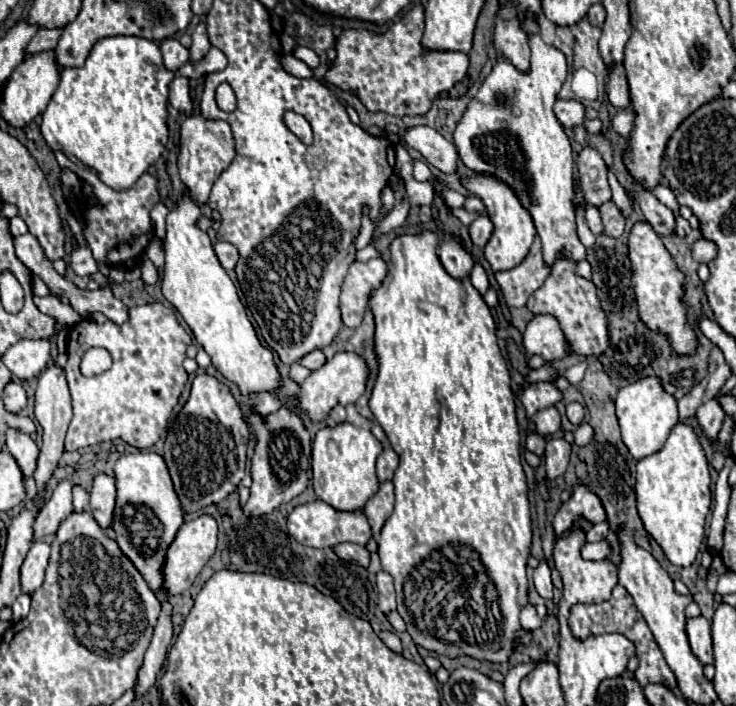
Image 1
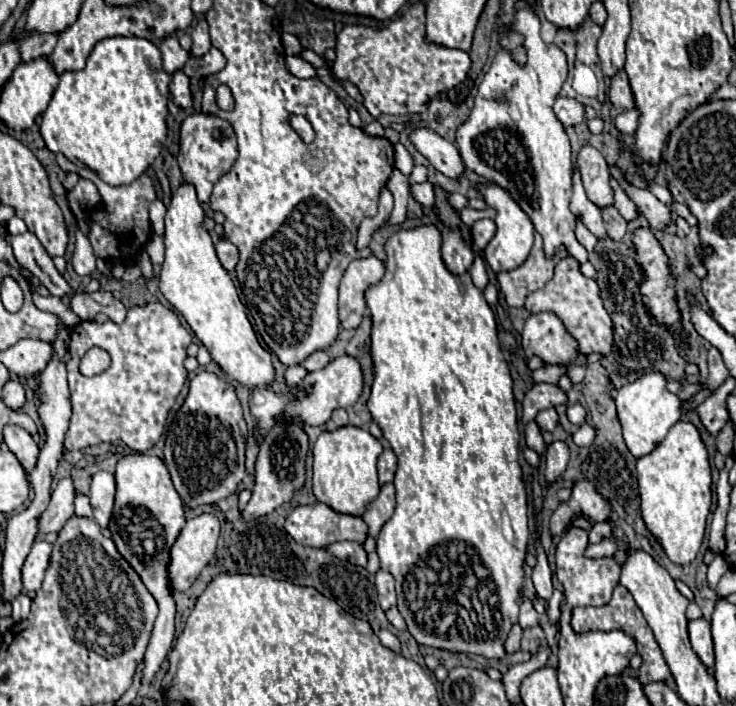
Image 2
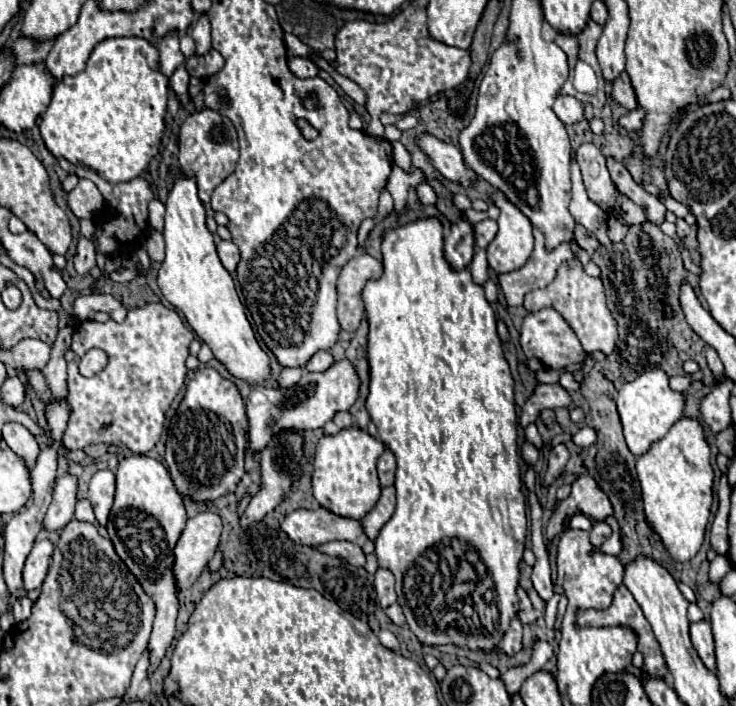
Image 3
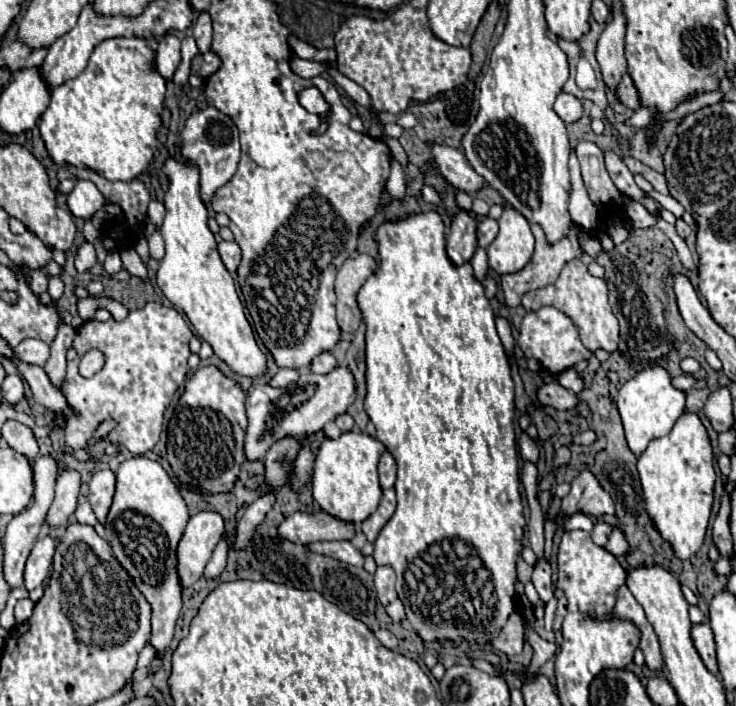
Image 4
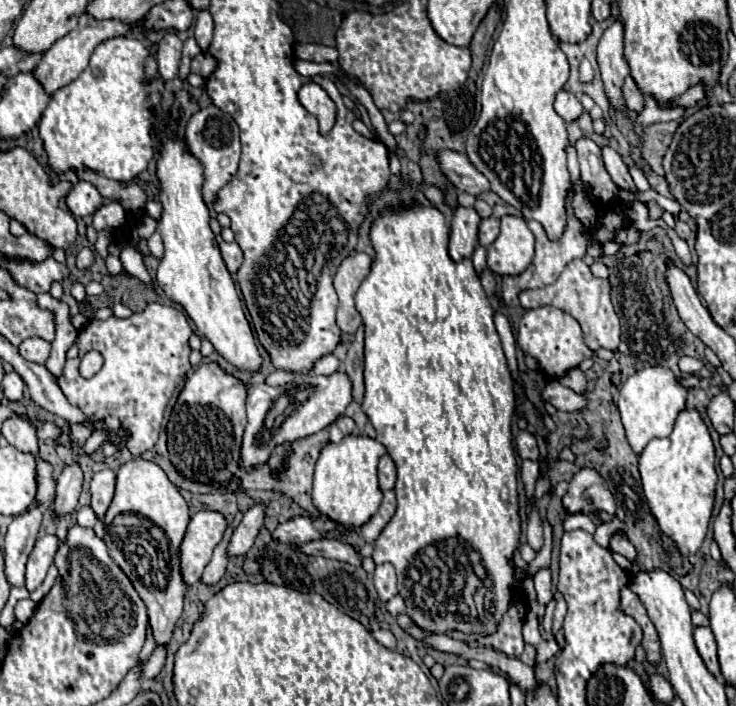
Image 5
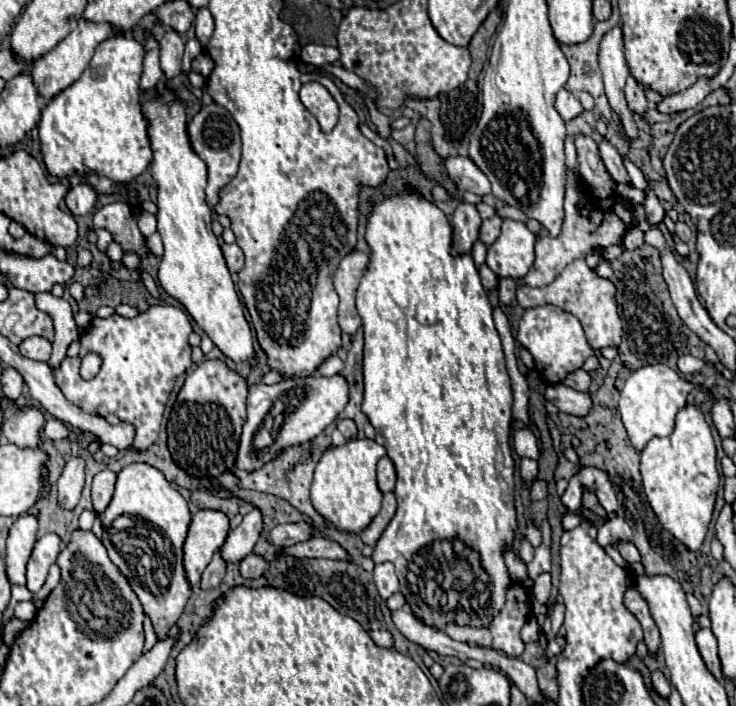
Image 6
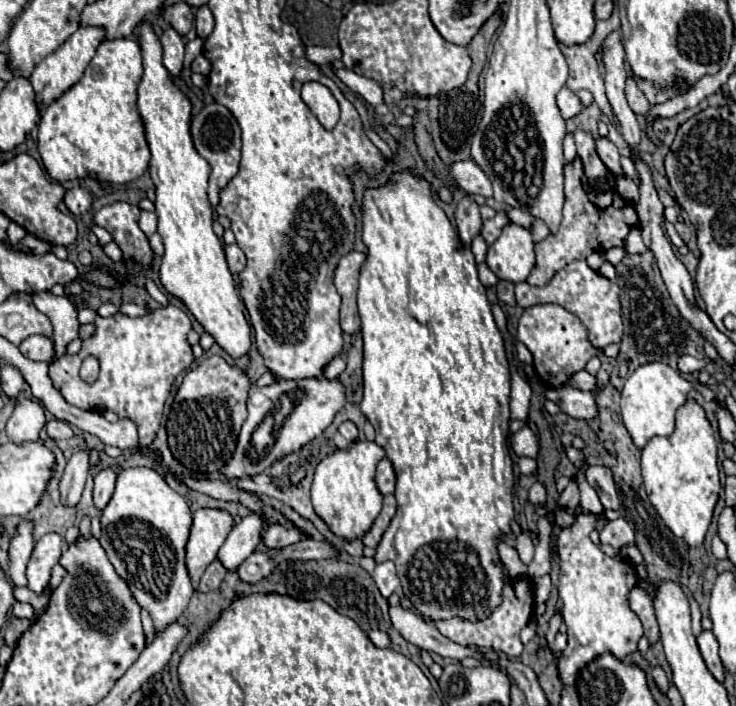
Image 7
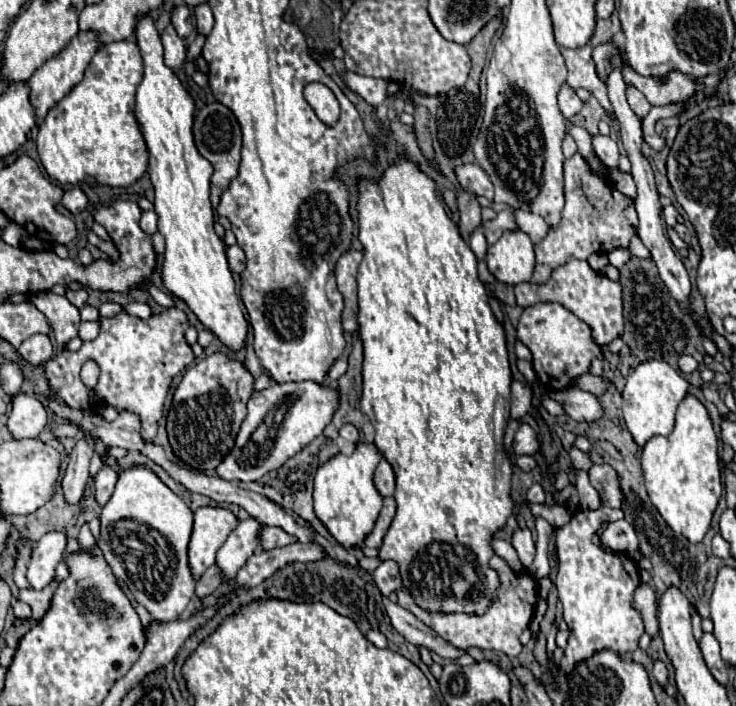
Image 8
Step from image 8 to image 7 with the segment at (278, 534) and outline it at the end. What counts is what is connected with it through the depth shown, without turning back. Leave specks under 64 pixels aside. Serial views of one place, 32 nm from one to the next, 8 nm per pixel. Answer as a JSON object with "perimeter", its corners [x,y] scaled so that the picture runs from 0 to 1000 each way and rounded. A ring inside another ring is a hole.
{"perimeter":[[[361,745],[356,765],[364,776],[386,776],[408,765],[408,751],[391,751],[386,745]]]}

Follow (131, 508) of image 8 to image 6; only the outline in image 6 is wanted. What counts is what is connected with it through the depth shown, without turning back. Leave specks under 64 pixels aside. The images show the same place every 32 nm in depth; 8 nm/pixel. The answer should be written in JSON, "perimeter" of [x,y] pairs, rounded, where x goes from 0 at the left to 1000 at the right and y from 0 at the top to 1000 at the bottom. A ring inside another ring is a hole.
{"perimeter":[[[177,657],[163,666],[158,680],[155,703],[147,714],[147,720],[136,731],[141,759],[139,771],[147,779],[149,793],[158,799],[163,813],[177,824],[179,836],[185,839],[188,850],[193,853],[196,867],[204,873],[212,901],[223,904],[228,890],[239,884],[245,870],[253,861],[253,853],[261,841],[261,830],[250,810],[250,768],[255,759],[255,745],[261,739],[255,711],[231,688],[231,683],[223,677],[223,671],[201,657]]]}

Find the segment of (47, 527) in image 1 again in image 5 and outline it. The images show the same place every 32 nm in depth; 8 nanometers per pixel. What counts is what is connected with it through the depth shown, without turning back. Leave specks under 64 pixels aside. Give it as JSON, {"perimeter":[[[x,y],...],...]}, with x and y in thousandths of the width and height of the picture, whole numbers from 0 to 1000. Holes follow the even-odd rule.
{"perimeter":[[[106,654],[87,660],[82,677],[76,680],[76,708],[73,708],[76,725],[82,728],[101,725],[109,697],[111,697],[111,683],[114,683],[114,671]]]}

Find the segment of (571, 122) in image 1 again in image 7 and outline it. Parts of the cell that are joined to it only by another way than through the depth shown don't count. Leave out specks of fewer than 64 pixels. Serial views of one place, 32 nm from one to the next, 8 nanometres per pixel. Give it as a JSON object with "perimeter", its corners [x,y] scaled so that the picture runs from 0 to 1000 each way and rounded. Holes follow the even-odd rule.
{"perimeter":[[[766,122],[766,125],[758,130],[758,153],[761,153],[764,164],[772,170],[772,167],[788,161],[788,156],[791,156],[793,150],[791,150],[788,139],[785,139],[777,127],[772,127],[772,125]]]}

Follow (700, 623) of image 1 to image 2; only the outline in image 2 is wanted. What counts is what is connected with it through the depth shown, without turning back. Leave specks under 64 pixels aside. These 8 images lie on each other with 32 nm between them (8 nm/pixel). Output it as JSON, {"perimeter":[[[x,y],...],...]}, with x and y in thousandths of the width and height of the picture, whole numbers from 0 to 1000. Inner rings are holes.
{"perimeter":[[[951,875],[940,878],[935,884],[935,898],[943,924],[948,932],[957,938],[959,946],[970,946],[970,912],[967,912],[967,898],[965,898],[965,881]]]}

